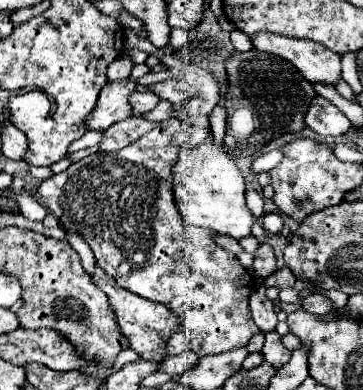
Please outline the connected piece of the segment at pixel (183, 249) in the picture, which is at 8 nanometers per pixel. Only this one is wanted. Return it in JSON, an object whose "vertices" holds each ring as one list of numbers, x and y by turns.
{"vertices":[[194,63,188,65,186,79,170,81,180,81,180,107,184,107,186,111,182,113,182,123,180,117,174,115,124,149,112,153,98,151,94,155,88,155,84,161,72,163,66,171,40,181,36,197,52,215,60,219,62,229,78,233,92,247,96,263,108,275,112,275,120,287,172,307,172,311,182,321,182,333,186,333,186,337,190,339,190,349,196,355,204,357,224,353,234,347,244,347,248,345,250,337,260,331,252,321,248,309,248,295,254,289,254,279,232,253,216,245,214,231,184,223,184,217,180,215,180,209,174,201,176,197,172,193,172,167,176,165,180,151,184,147,198,147,212,133,208,115,220,99,218,81,210,71]]}

